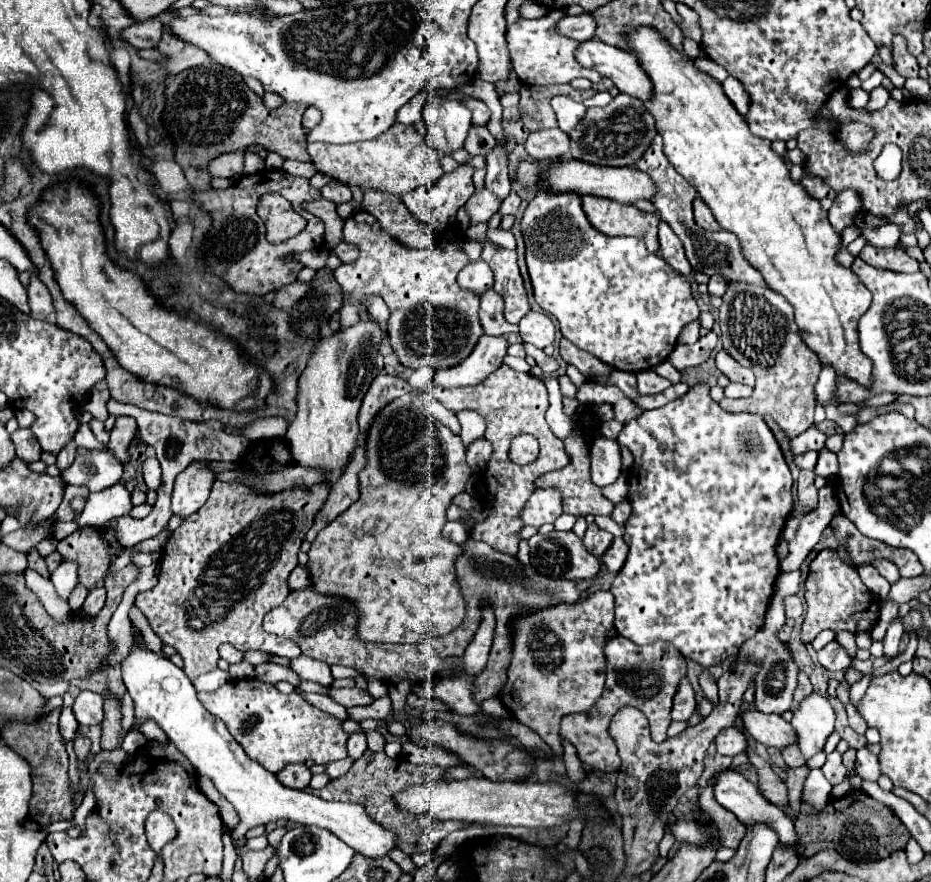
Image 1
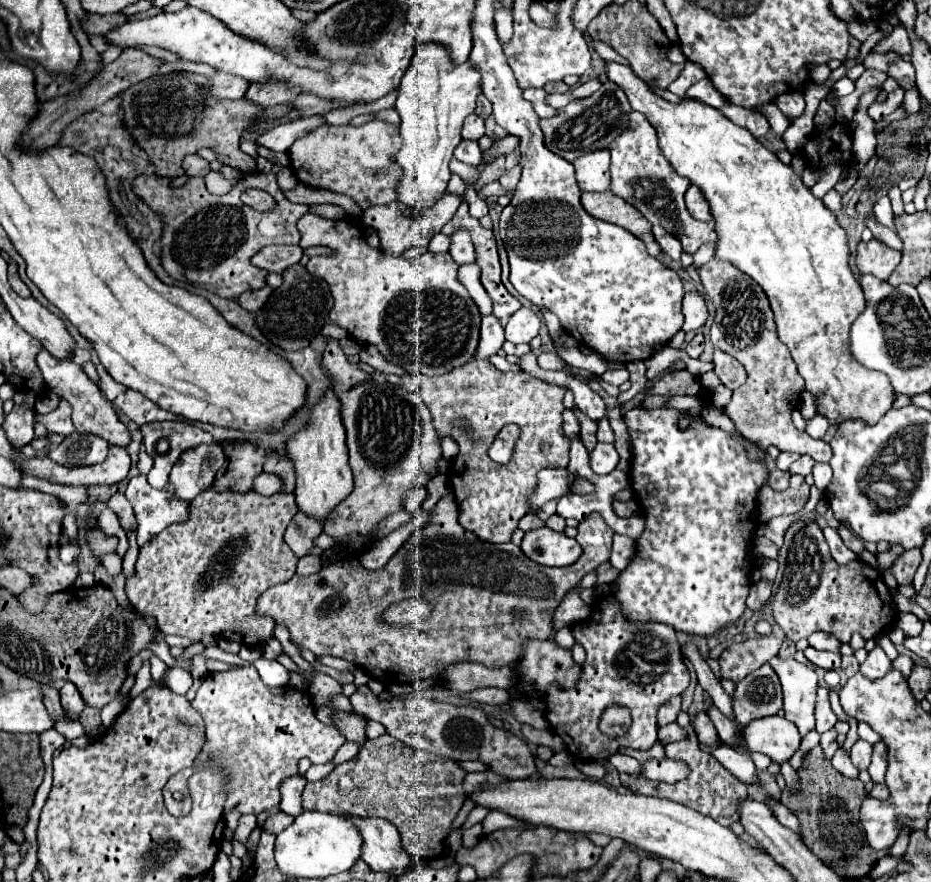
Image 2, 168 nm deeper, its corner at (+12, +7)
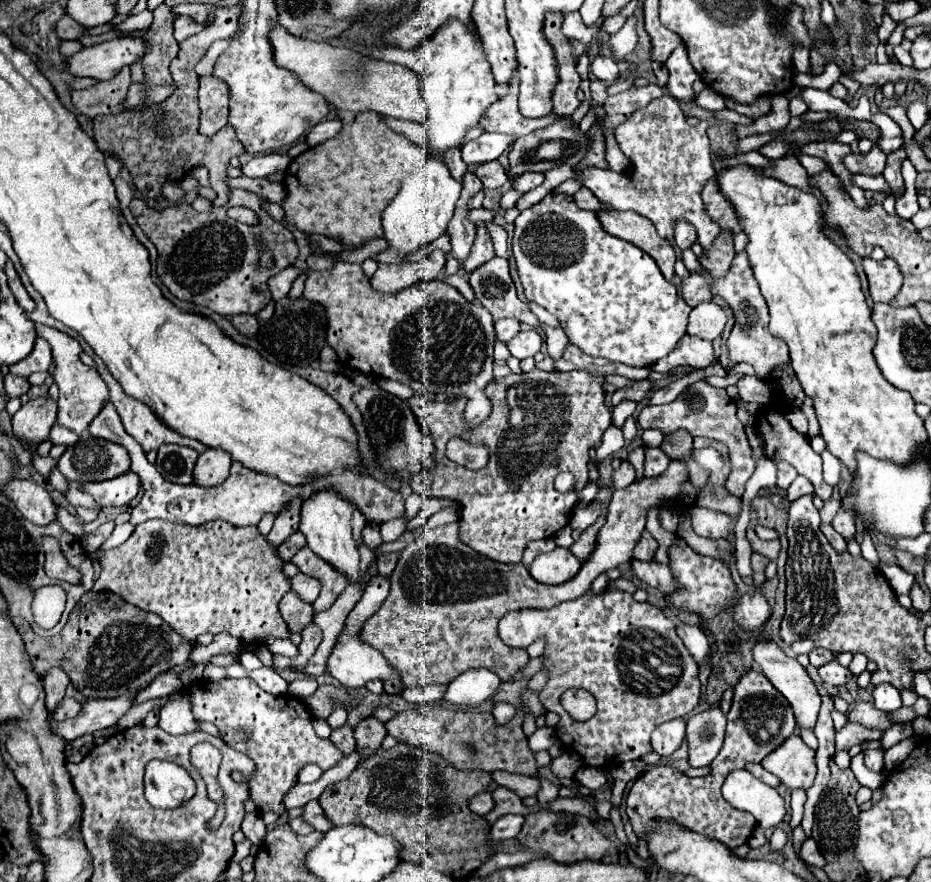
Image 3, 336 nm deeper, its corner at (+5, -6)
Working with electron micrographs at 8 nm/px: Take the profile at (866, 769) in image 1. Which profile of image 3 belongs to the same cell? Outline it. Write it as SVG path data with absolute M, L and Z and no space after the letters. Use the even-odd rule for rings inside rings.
M863 750L865 754L865 766L873 772L881 772L883 770L883 750Z

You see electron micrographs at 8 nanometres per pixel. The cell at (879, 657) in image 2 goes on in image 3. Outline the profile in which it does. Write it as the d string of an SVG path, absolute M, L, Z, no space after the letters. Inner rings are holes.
M891 684L875 686L873 698L875 698L875 706L881 708L883 712L895 712L897 708L901 708L901 694Z

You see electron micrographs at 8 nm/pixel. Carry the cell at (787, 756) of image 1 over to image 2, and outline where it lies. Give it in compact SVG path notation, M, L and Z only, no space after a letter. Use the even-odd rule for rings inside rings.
M789 762L780 764L780 772L783 775L786 785L792 789L792 791L798 790L799 779L796 771L792 768Z

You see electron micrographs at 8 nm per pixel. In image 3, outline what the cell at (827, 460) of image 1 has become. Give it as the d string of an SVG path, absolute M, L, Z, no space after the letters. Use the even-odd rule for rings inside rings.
M797 476L789 486L789 502L797 500L799 496L805 496L805 494L813 494L813 484L809 484L809 480L805 480L803 476Z

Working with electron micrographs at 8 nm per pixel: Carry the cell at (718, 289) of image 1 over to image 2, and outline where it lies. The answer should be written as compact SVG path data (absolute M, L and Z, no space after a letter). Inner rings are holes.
M604 61L604 69L608 81L616 83L628 95L632 109L650 119L656 129L660 151L670 161L674 171L690 179L692 185L700 187L706 197L718 233L714 257L730 261L734 267L750 275L768 295L780 341L790 349L790 355L798 365L798 373L806 381L806 389L820 395L818 413L836 423L850 417L862 417L868 423L876 423L892 407L894 389L884 373L864 367L848 349L850 325L862 313L866 303L862 287L848 267L850 253L846 233L838 225L834 213L810 193L790 165L784 165L776 153L768 151L746 127L732 123L722 111L706 107L706 103L698 103L698 99L682 99L682 103L678 104L666 101L656 95L646 81L638 79L628 65Z

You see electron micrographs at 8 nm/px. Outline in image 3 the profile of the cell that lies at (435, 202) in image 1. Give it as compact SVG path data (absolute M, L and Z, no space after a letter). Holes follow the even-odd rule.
M435 250L421 262L407 262L407 264L403 262L399 266L379 264L377 272L369 280L371 280L373 288L377 288L377 292L393 294L393 292L401 292L413 284L437 280L443 266L445 266L445 254L441 250Z

